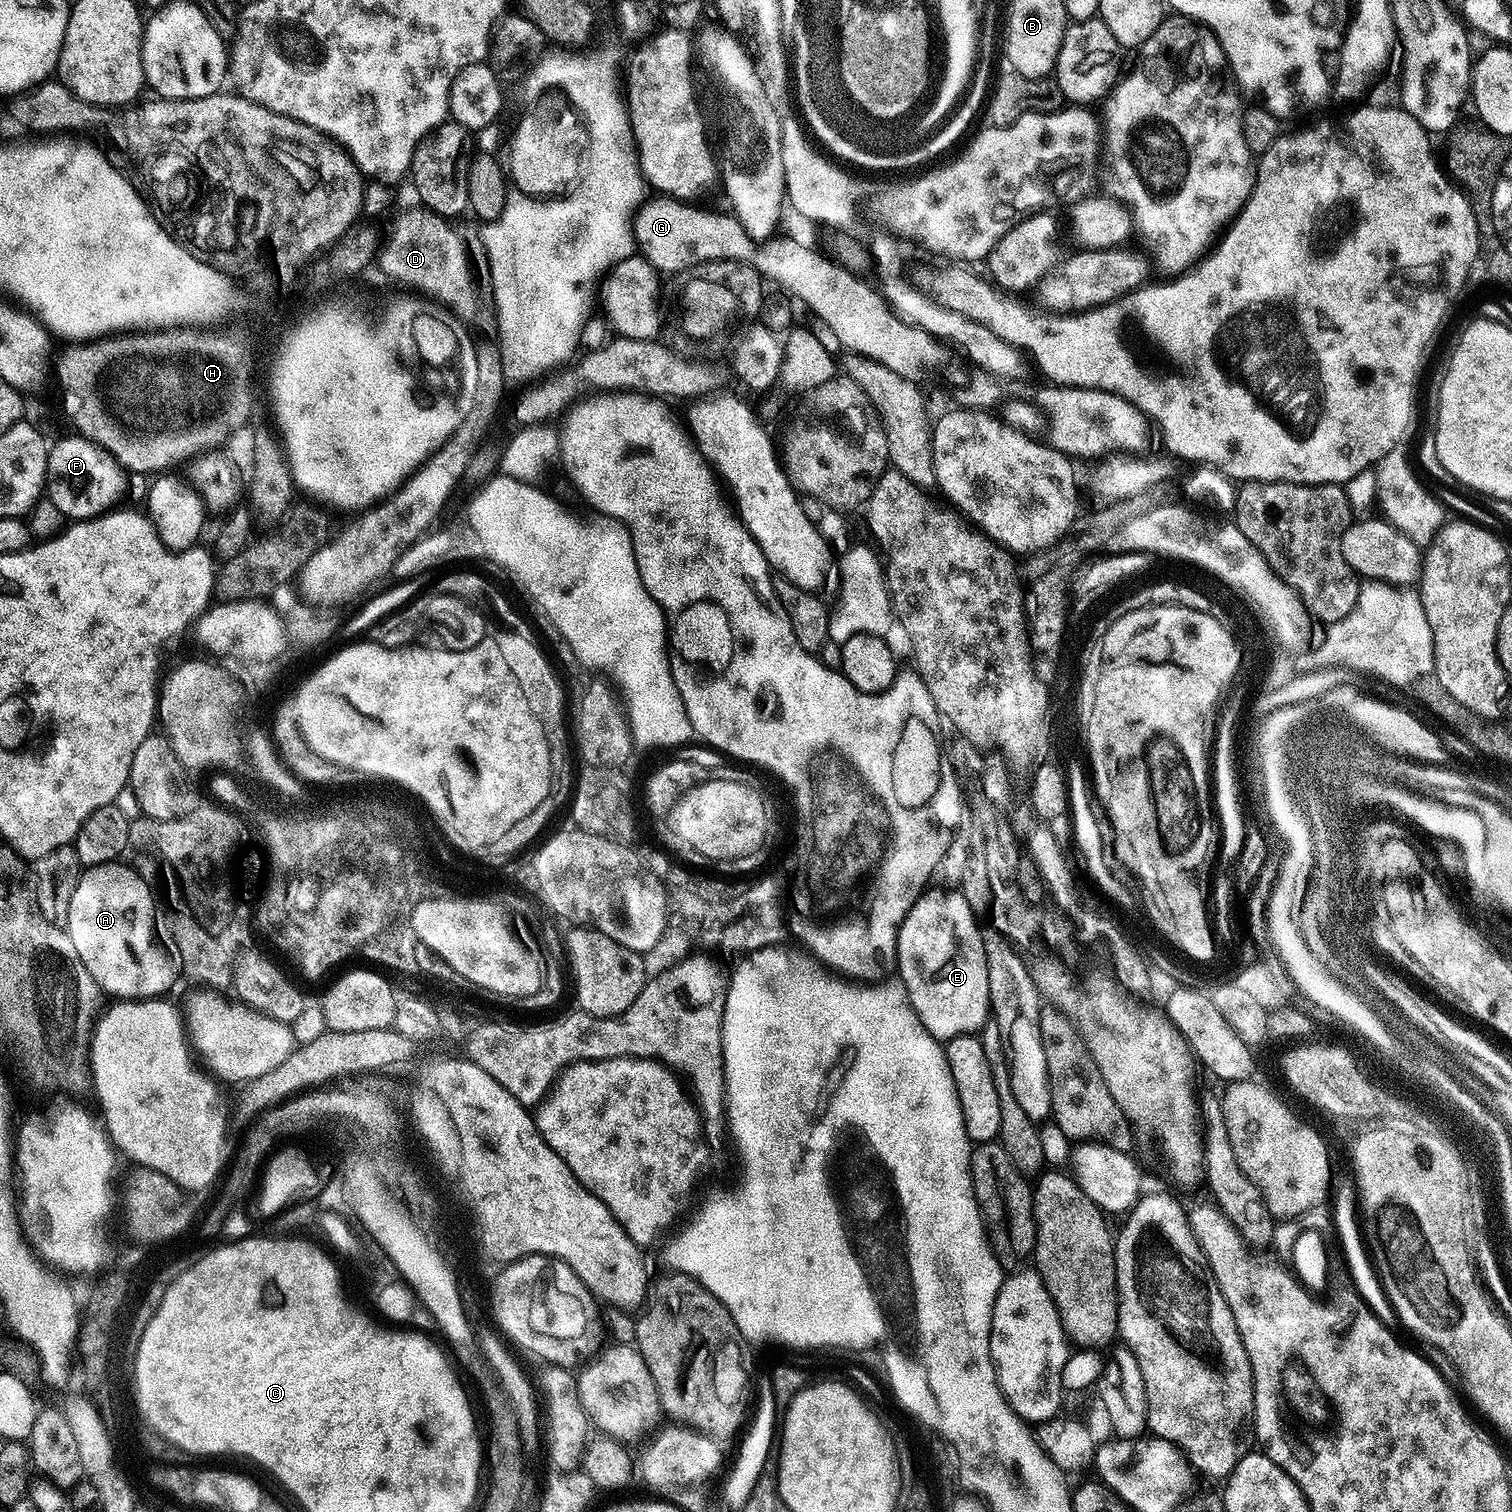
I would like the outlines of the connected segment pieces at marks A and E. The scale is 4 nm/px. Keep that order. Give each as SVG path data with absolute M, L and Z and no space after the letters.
M124 862L85 867L76 879L74 894L66 913L67 919L66 930L78 949L78 958L82 958L96 985L107 995L109 992L112 998L160 998L178 977L176 947L166 922L162 918L158 919L158 900L153 885L148 885L134 869L127 868Z
M929 887L911 911L899 934L898 980L903 984L922 1026L941 1042L979 1033L990 1020L990 987L978 916L959 890Z

